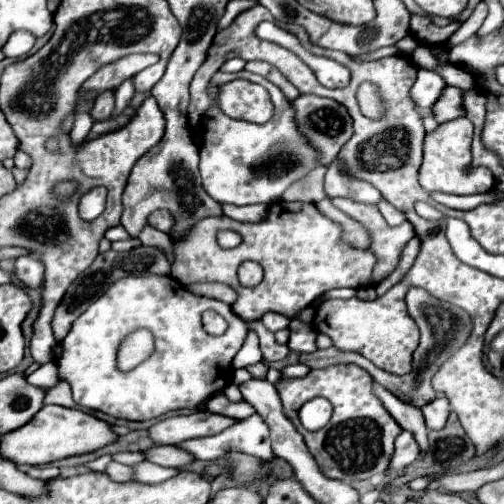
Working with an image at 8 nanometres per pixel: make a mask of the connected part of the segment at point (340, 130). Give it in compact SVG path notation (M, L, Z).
M299 95L293 103L293 111L295 111L295 123L299 133L307 139L307 143L317 151L319 163L321 165L331 165L339 153L339 149L345 145L345 141L353 135L353 121L349 117L349 113L345 111L345 107L333 99L325 99L325 97L315 97L315 95Z

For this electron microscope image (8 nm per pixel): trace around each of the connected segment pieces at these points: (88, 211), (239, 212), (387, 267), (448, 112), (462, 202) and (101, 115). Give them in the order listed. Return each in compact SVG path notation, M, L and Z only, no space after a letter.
M102 186L87 191L87 193L79 199L79 217L83 217L83 219L87 219L87 221L97 218L105 209L106 197L107 189Z
M256 204L248 206L222 205L224 215L240 222L256 223L262 220L267 211L267 205Z
M333 199L331 203L367 229L371 237L369 249L377 257L377 263L373 265L373 283L383 281L397 267L401 249L413 237L413 227L407 221L399 227L389 227L377 207L353 203L351 199Z
M445 87L445 91L437 99L437 103L431 107L431 113L437 123L447 123L447 121L453 121L453 119L465 115L465 111L461 107L461 89Z
M429 193L437 203L445 205L445 207L453 207L453 209L473 209L481 203L495 203L501 197L495 195L471 195L471 197L457 197L457 195L447 195L447 193Z
M107 91L103 93L101 97L97 97L93 109L91 109L91 117L93 121L103 121L103 119L109 119L111 111L113 111L113 103L115 103L115 97L113 97L113 91Z

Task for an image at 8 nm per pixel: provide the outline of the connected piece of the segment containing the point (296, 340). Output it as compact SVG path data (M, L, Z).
M298 319L291 320L289 324L290 336L287 347L297 353L313 353L317 351L317 329L311 324L304 323Z

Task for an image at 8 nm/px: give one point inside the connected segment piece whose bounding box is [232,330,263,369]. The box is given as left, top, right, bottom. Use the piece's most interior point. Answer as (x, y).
(250, 353)

